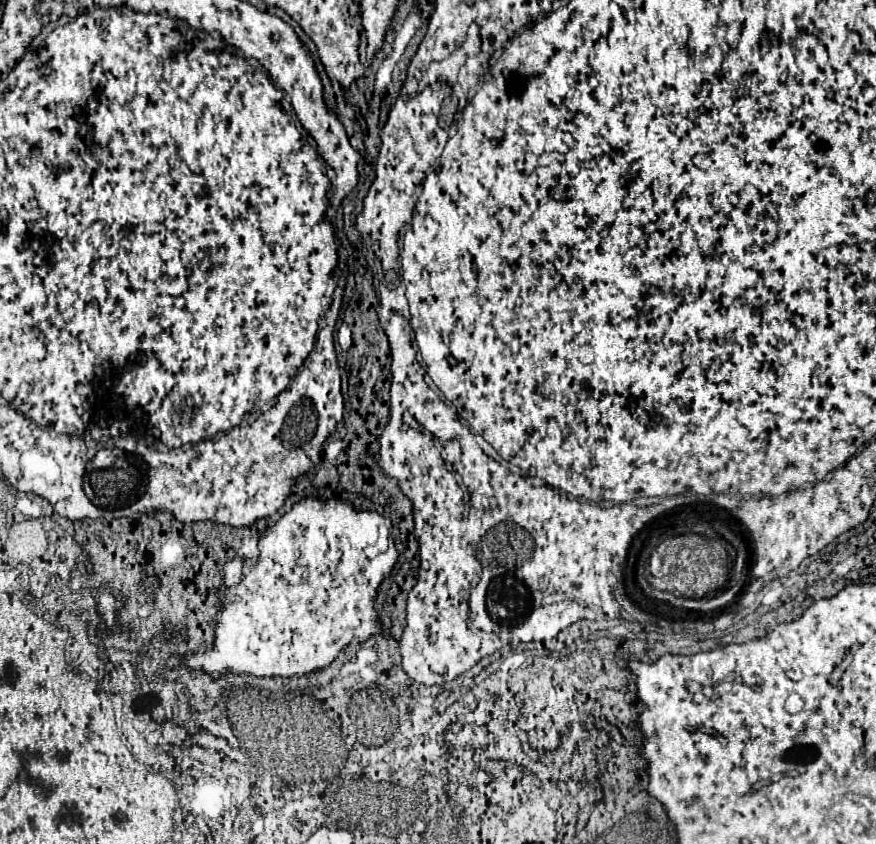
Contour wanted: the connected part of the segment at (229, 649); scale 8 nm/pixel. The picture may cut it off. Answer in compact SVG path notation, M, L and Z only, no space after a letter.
M306 496L296 502L258 538L258 596L248 596L248 612L218 612L212 648L172 654L164 662L164 668L172 670L186 666L192 672L206 672L212 680L226 674L298 678L328 668L338 658L342 648L362 644L370 636L382 634L382 624L374 602L380 584L390 576L398 560L398 550L394 546L394 538L390 536L386 552L378 554L374 560L366 558L364 548L374 544L374 522L386 522L386 518L372 510L358 510L342 498L322 500L316 496Z

